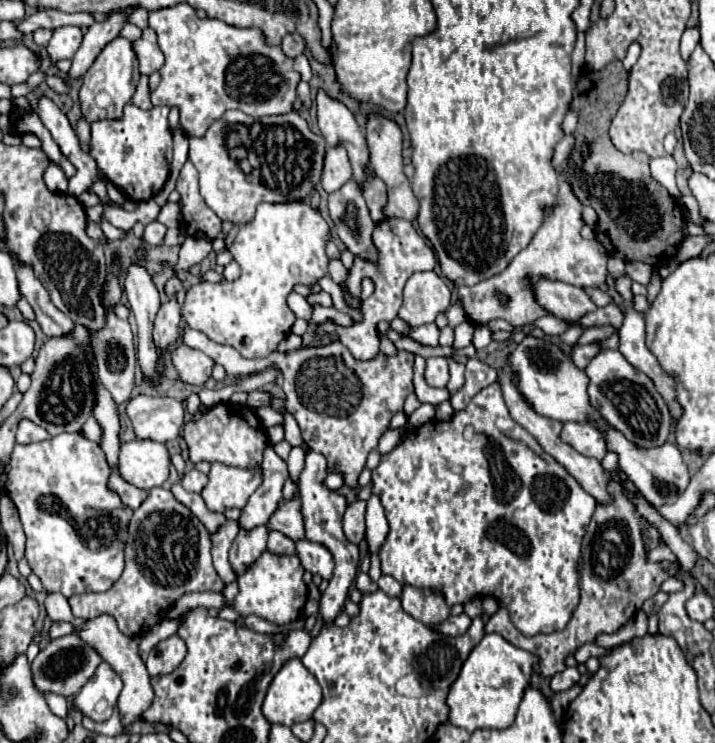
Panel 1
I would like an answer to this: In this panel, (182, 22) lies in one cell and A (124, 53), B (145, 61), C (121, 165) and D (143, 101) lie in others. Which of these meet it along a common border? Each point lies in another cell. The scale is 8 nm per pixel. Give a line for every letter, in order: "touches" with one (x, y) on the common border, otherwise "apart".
A: apart
B: touches (158, 45)
C: touches (162, 105)
D: touches (150, 99)

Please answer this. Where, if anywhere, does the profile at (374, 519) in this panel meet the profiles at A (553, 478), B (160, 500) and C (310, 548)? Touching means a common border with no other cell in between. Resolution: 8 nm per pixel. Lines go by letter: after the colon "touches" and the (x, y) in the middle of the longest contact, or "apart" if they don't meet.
A: touches (386, 519)
B: apart
C: apart

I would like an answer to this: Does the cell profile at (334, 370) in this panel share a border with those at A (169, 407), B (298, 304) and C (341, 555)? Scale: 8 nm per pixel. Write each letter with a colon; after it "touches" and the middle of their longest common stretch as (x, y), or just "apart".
A: apart
B: apart
C: touches (323, 456)

